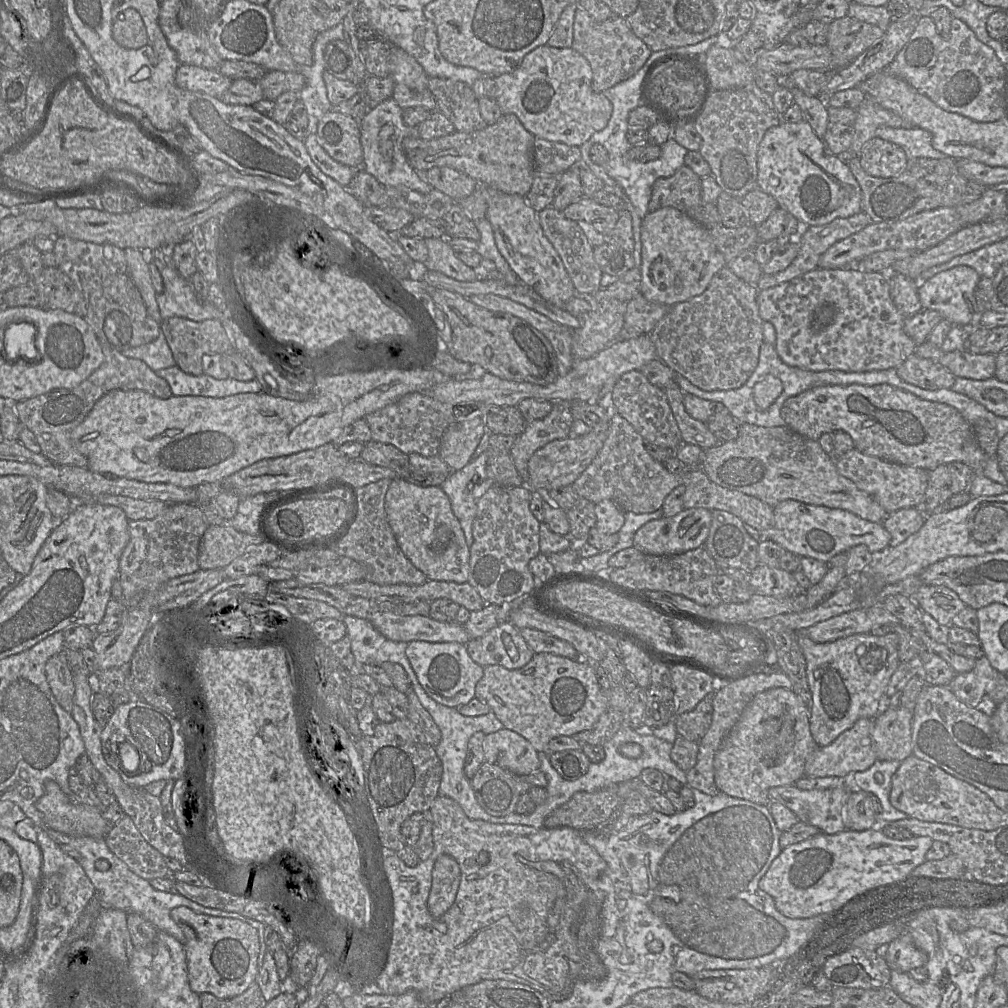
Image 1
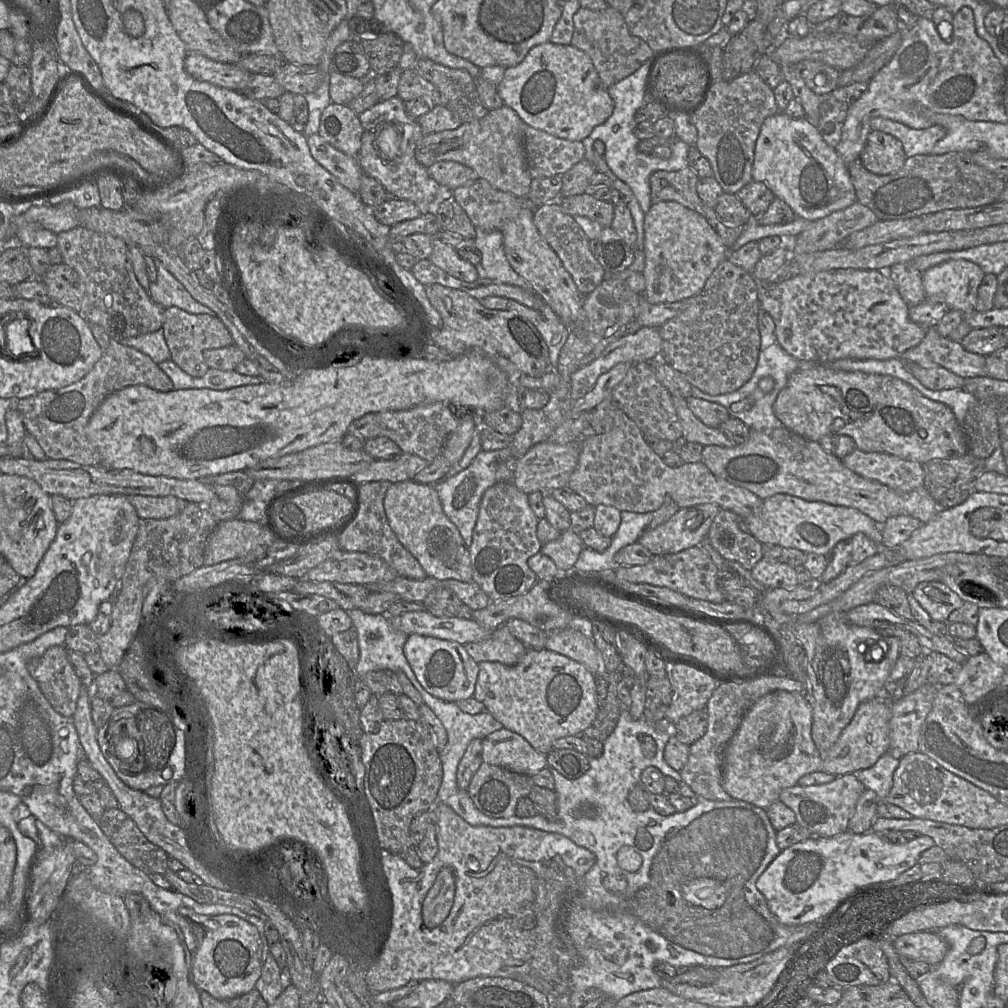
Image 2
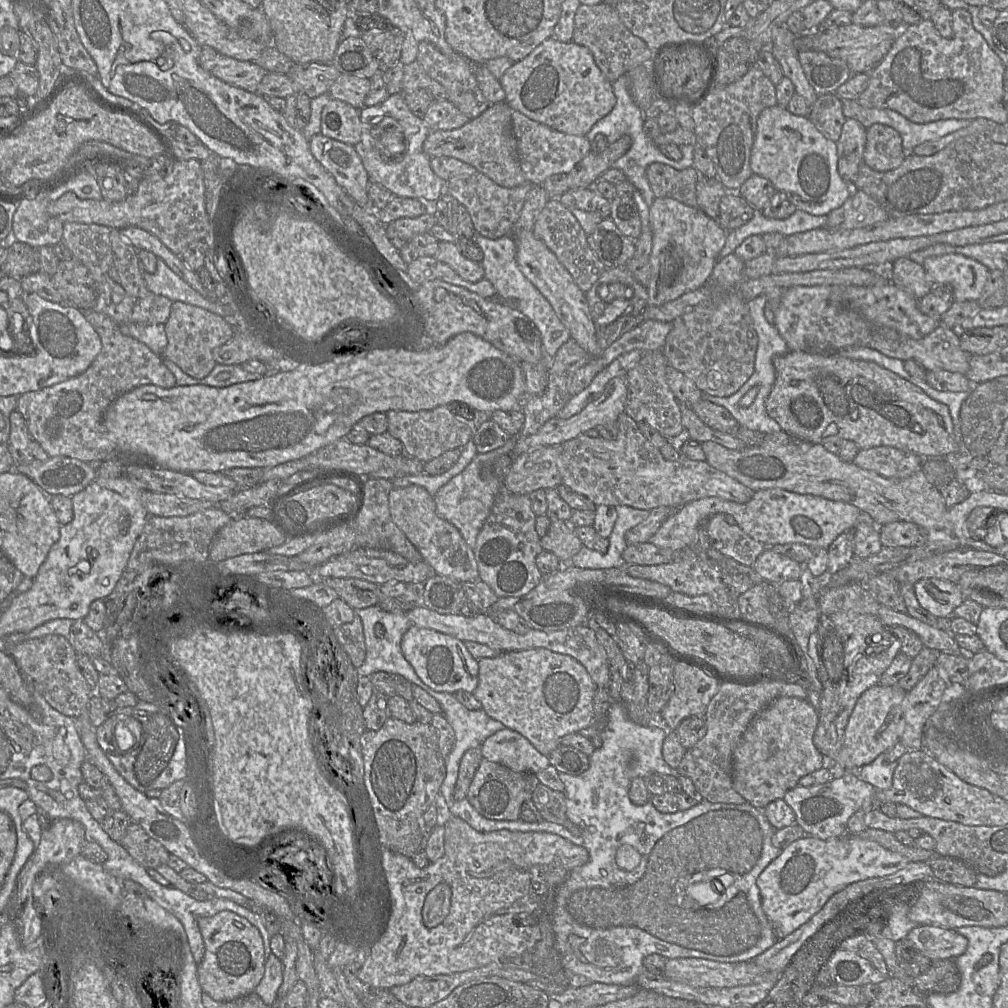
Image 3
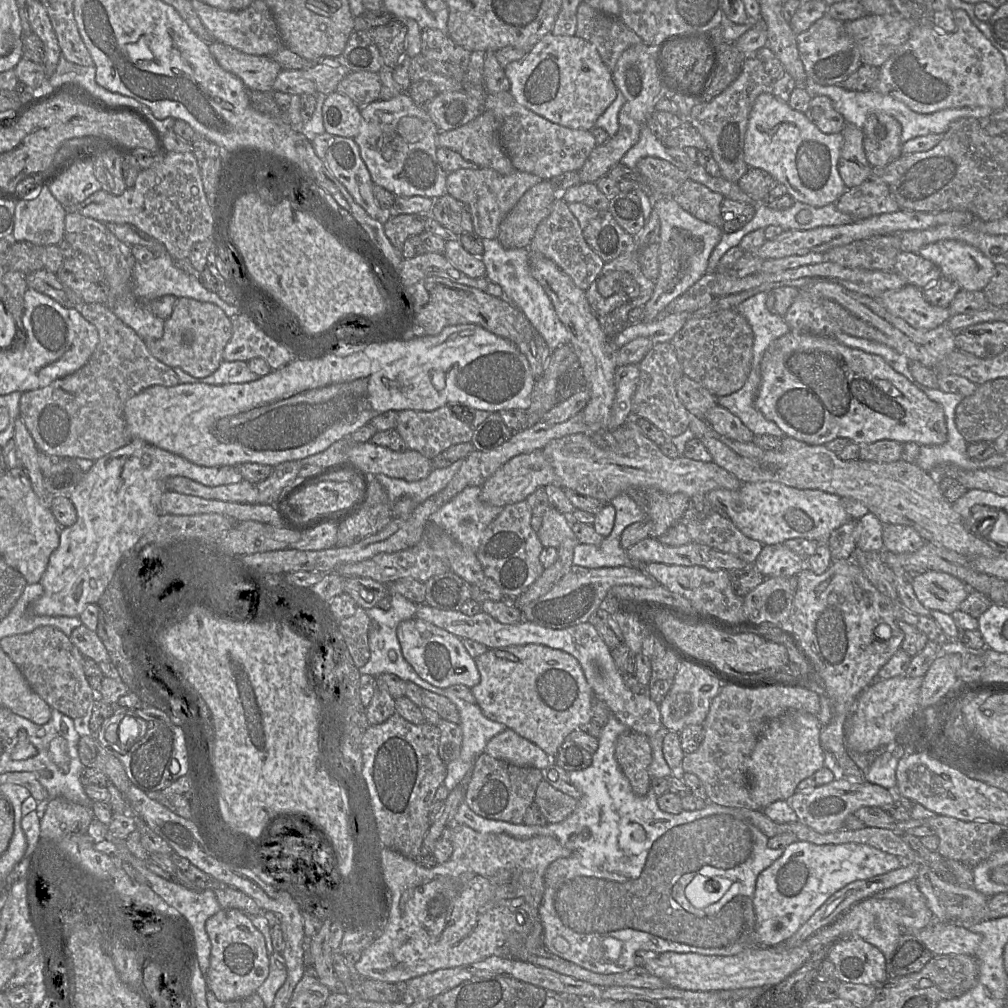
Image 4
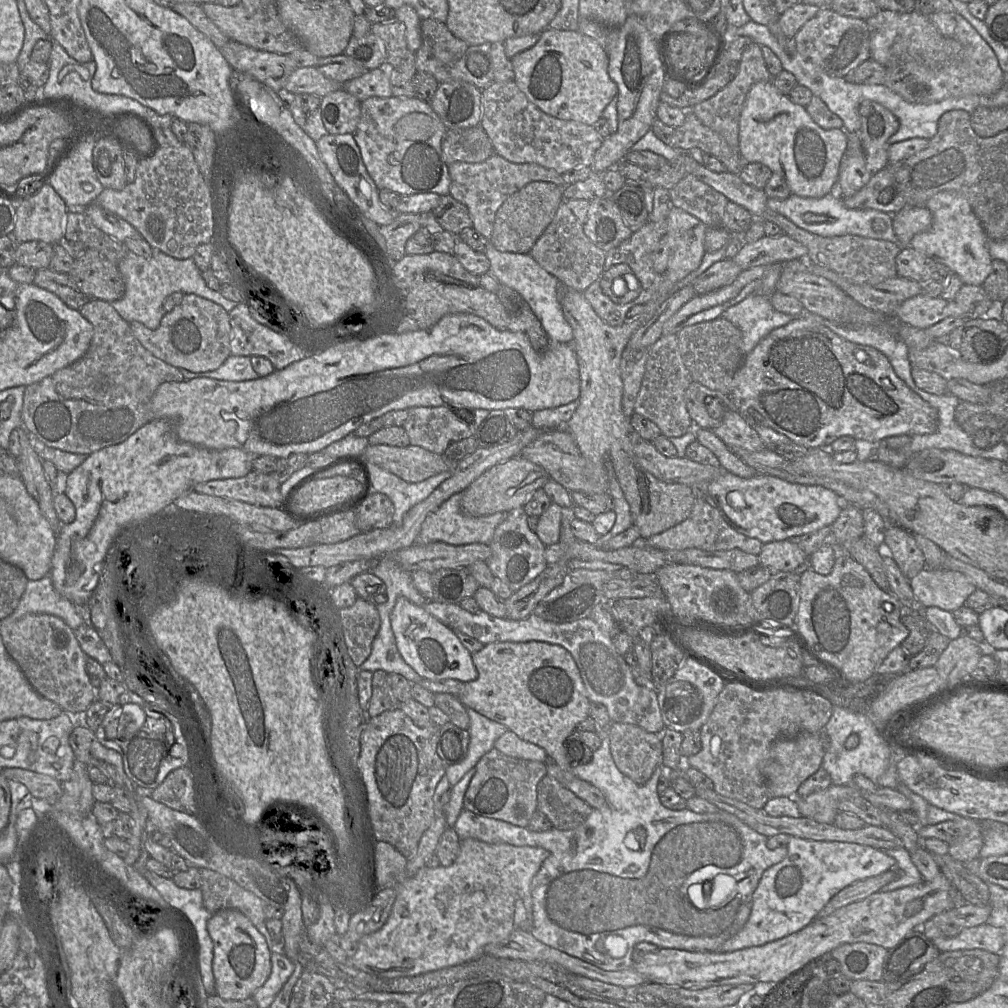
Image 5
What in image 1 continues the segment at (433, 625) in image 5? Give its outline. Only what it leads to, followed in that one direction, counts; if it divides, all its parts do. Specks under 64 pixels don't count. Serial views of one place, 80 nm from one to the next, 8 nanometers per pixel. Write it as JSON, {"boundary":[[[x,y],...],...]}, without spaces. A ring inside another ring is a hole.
{"boundary":[[[411,641],[406,656],[425,692],[437,703],[459,708],[475,698],[475,688],[483,676],[484,667],[469,656],[466,645],[457,642],[431,643]]]}

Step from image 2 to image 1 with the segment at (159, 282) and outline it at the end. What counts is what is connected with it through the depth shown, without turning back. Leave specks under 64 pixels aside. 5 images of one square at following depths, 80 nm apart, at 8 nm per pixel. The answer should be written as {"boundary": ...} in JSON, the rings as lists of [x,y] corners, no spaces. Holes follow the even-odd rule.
{"boundary":[[[142,249],[141,253],[147,265],[153,263],[163,279],[163,292],[156,293],[161,319],[179,316],[202,321],[213,318],[190,281],[184,279],[173,266],[169,250]]]}

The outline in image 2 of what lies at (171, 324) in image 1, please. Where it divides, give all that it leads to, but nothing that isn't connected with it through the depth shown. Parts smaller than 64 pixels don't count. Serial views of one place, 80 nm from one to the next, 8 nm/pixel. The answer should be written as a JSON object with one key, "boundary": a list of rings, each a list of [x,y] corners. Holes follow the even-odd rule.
{"boundary":[[[176,306],[165,309],[162,329],[171,353],[170,360],[193,377],[202,377],[209,369],[203,356],[205,350],[234,344],[228,328],[217,316],[192,314]]]}

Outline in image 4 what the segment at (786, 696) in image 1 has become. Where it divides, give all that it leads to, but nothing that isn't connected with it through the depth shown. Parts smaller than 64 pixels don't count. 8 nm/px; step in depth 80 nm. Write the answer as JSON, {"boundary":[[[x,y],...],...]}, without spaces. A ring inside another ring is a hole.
{"boundary":[[[791,712],[767,723],[747,760],[750,796],[761,810],[778,800],[786,801],[797,791],[801,781],[824,767],[825,750],[820,742],[822,729],[818,716],[806,712]]]}

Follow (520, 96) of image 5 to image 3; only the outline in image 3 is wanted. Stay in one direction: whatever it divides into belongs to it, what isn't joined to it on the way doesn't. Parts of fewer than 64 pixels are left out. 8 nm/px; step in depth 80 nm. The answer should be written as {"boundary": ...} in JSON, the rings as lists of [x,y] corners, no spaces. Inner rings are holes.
{"boundary":[[[512,110],[512,128],[521,170],[526,181],[534,185],[541,185],[548,177],[555,174],[568,174],[591,151],[591,142],[586,136],[570,135],[554,130],[528,118],[518,110]]]}

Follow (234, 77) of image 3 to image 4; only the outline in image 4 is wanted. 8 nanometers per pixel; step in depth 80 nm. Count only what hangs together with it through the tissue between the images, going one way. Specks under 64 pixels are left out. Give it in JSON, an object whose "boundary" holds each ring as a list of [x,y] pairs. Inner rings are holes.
{"boundary":[[[217,41],[209,44],[209,51],[220,67],[237,76],[248,90],[273,92],[273,83],[282,69],[271,56],[246,54]]]}

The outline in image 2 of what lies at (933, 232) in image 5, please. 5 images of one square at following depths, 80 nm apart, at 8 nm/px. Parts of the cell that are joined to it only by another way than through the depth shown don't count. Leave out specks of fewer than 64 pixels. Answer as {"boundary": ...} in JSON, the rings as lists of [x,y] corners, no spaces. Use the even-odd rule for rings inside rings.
{"boundary":[[[959,259],[948,260],[923,272],[923,287],[926,299],[943,303],[949,310],[961,311],[968,316],[975,312],[977,290],[986,274],[975,263]]]}

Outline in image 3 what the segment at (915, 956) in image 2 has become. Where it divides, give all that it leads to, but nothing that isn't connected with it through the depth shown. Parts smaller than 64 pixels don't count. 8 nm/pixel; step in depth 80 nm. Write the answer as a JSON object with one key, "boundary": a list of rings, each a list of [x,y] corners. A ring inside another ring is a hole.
{"boundary":[[[917,926],[907,938],[931,961],[955,959],[965,953],[968,940],[954,929],[938,926]]]}

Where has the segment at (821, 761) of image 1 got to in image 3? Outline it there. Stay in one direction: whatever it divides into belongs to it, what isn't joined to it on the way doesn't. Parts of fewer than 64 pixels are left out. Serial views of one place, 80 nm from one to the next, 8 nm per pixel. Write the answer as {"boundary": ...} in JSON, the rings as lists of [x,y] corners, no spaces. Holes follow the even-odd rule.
{"boundary":[[[877,684],[859,697],[845,729],[842,749],[833,760],[837,766],[857,772],[900,741],[905,727],[902,702],[907,693],[898,685]]]}

